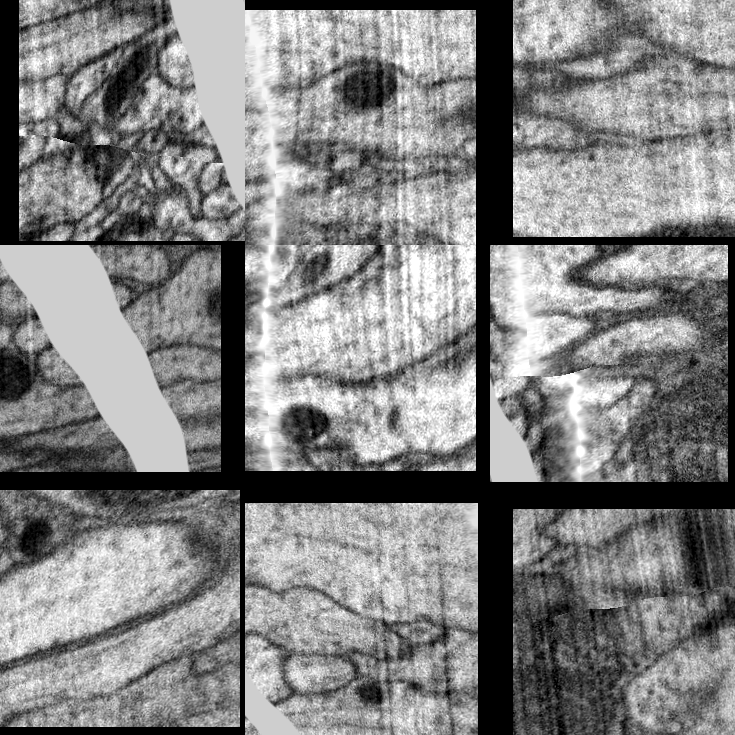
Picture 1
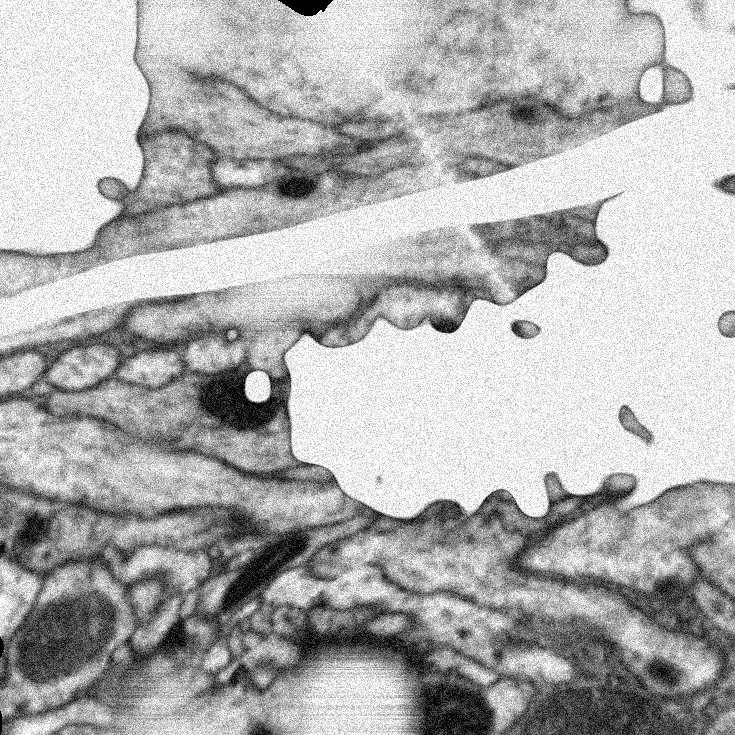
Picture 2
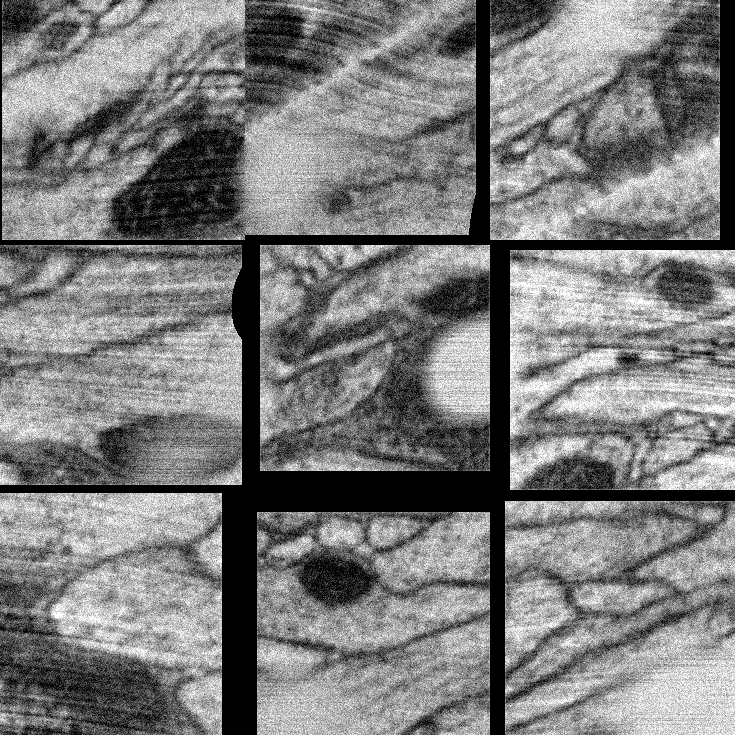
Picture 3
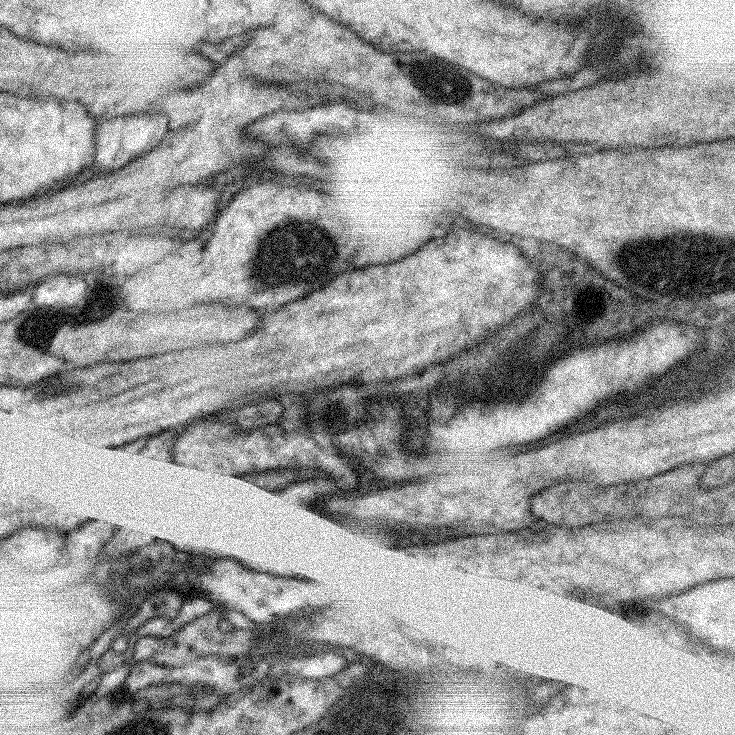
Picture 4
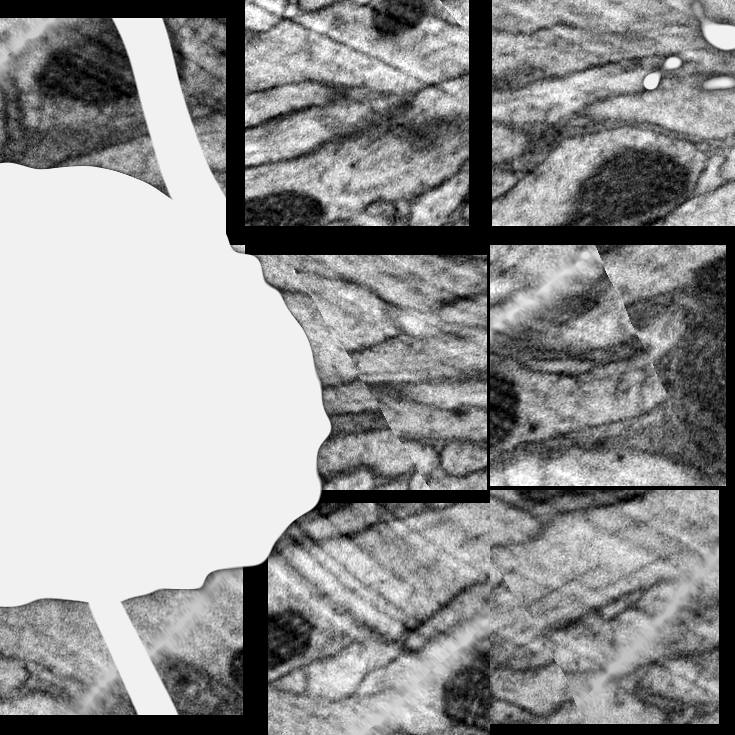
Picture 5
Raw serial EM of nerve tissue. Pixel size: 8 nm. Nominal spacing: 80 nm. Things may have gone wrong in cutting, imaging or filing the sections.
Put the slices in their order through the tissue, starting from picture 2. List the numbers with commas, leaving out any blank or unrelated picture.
2, 1, 4, 3, 5

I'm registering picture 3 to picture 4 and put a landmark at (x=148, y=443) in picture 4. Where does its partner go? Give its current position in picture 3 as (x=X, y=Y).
(x=423, y=728)

